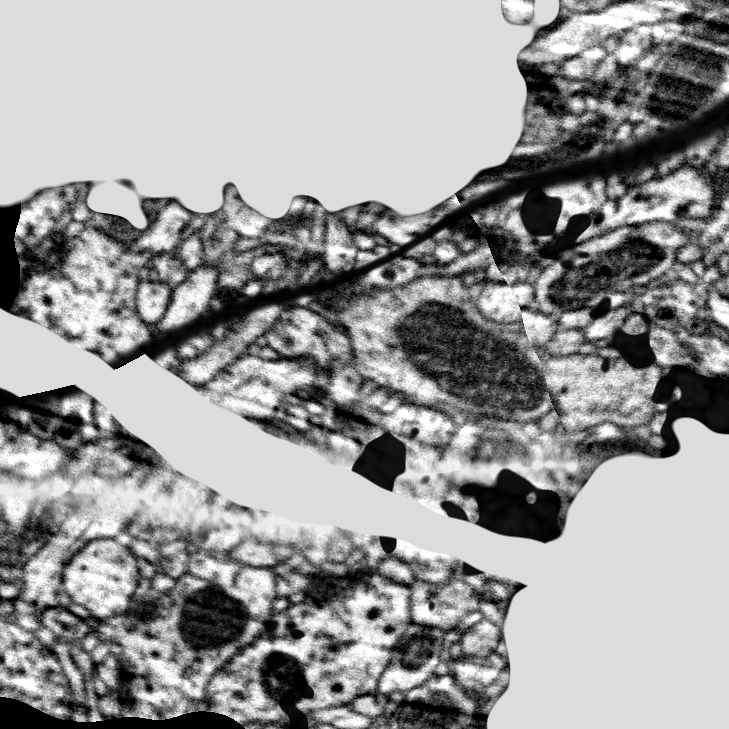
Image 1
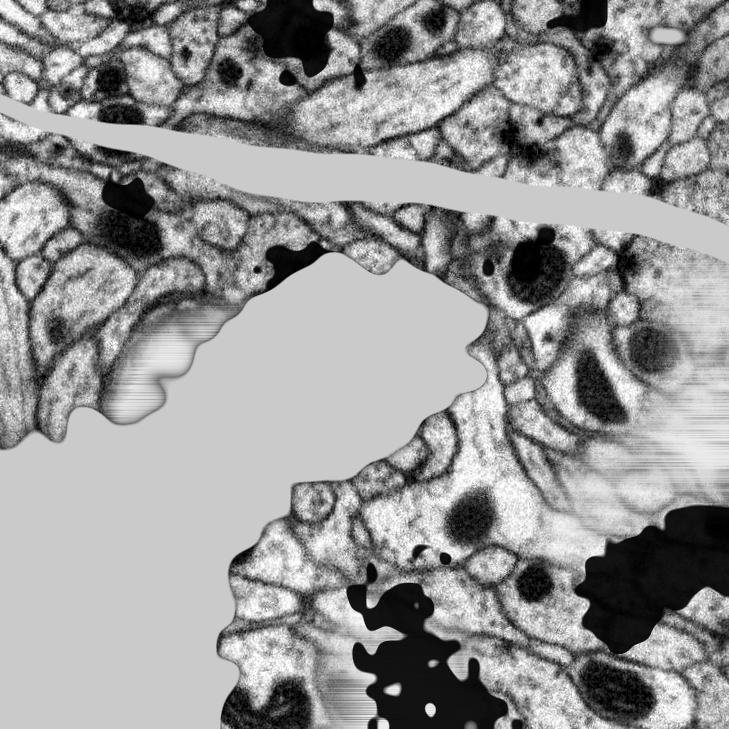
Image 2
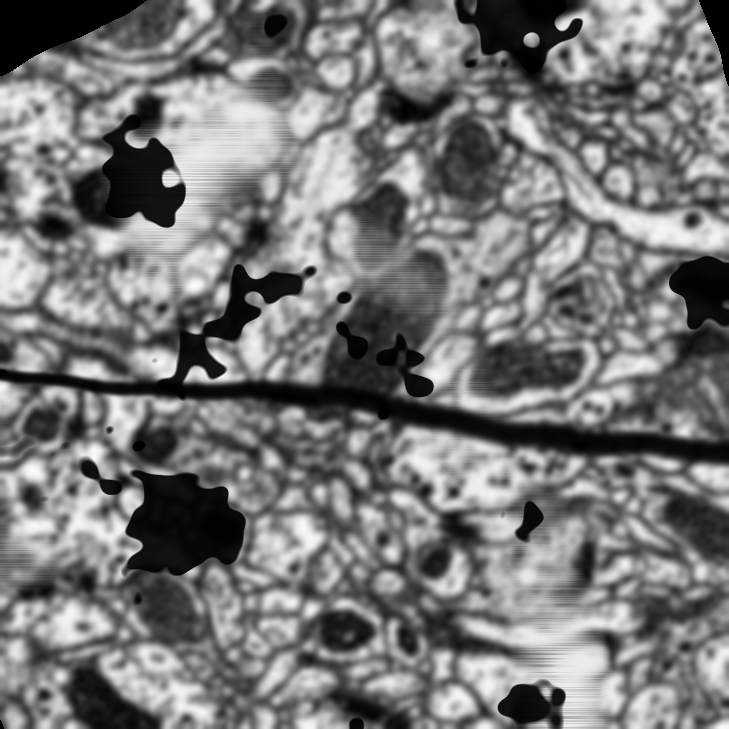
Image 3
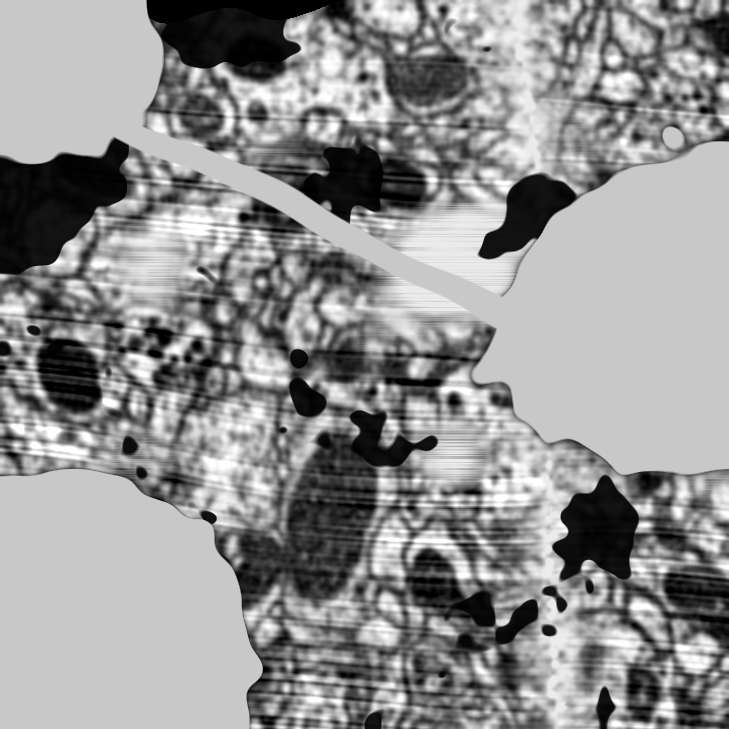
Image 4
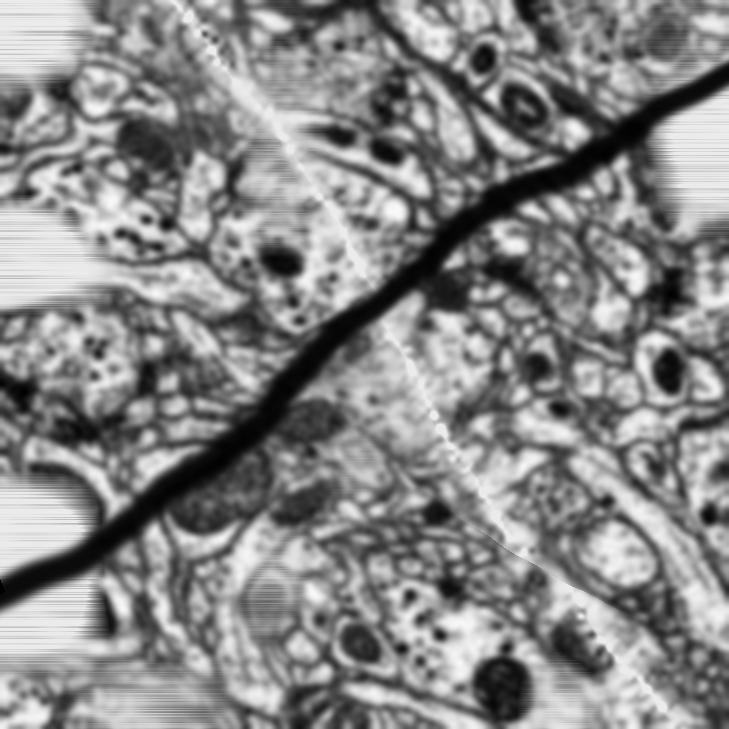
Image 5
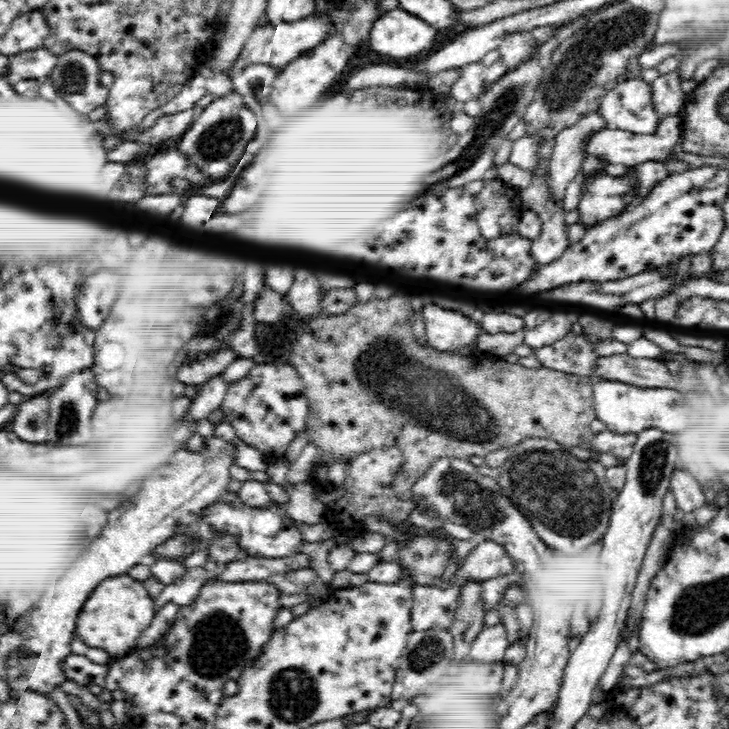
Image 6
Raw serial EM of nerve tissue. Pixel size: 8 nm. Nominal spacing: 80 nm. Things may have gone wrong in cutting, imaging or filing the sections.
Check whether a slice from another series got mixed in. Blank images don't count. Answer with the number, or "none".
2

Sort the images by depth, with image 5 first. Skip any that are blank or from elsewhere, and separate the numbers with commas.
5, 6, 1, 3, 4

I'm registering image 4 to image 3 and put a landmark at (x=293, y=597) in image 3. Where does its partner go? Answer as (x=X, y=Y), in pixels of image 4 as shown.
(x=501, y=192)

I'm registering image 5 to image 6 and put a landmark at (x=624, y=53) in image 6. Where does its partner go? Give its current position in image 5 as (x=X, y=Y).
(x=116, y=35)

